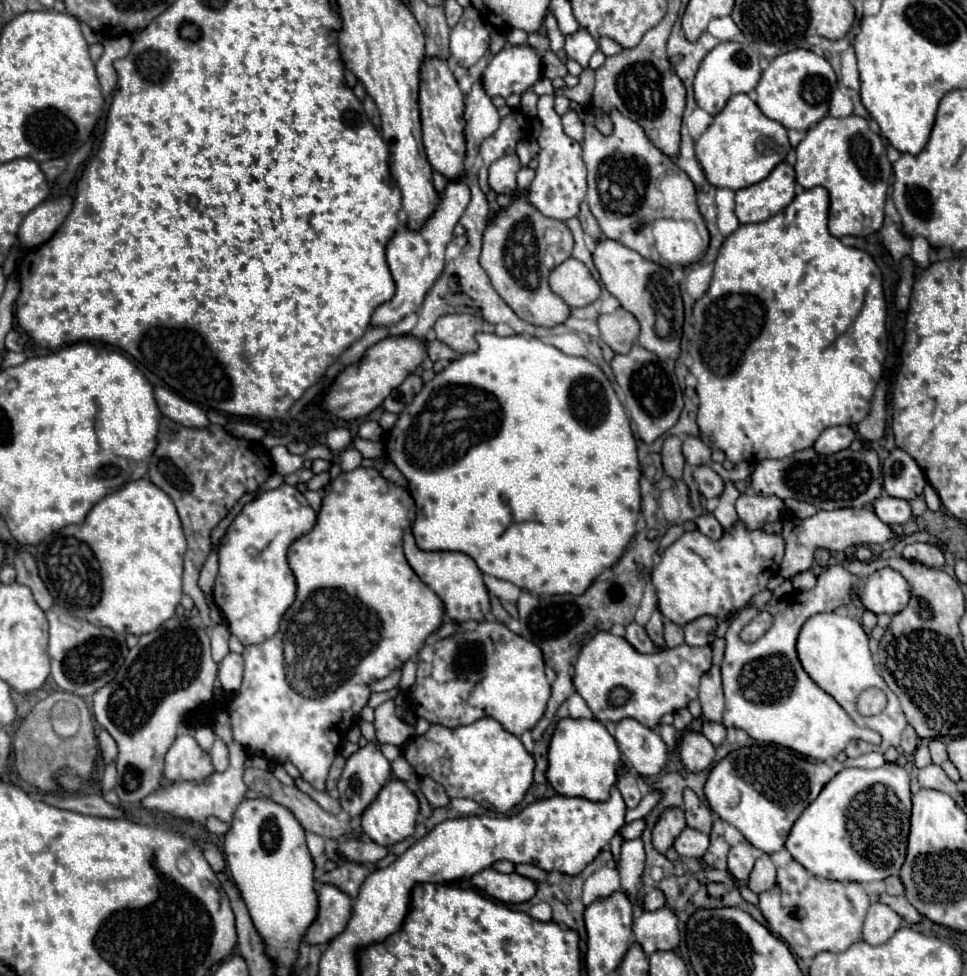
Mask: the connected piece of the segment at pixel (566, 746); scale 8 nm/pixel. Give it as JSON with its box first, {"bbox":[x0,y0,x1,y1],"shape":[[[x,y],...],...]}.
{"bbox":[547,718,621,800],"shape":[[[563,718],[551,736],[547,750],[547,780],[553,790],[567,798],[587,798],[587,800],[607,800],[611,786],[617,782],[617,768],[621,766],[621,756],[615,738],[599,720],[575,720]]]}

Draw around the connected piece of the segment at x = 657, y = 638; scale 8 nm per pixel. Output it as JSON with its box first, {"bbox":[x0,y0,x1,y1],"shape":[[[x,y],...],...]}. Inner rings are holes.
{"bbox":[645,610,665,648],"shape":[[[655,610],[651,614],[651,620],[645,624],[645,632],[647,632],[647,636],[653,640],[653,644],[657,648],[663,648],[665,646],[665,642],[663,642],[663,620],[661,618],[663,618],[661,612]]]}

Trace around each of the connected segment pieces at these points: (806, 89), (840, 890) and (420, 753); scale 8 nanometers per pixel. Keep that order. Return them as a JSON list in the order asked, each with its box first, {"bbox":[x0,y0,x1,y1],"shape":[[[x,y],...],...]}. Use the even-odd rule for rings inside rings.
[{"bbox":[755,48,837,132],"shape":[[[799,48],[773,58],[769,66],[763,70],[755,92],[757,92],[757,106],[767,118],[779,122],[787,130],[791,128],[805,132],[811,124],[827,116],[829,100],[835,88],[837,76],[831,64],[825,58],[817,56],[815,52]]]},{"bbox":[759,860,869,958],"shape":[[[795,860],[777,870],[777,884],[773,890],[759,894],[759,908],[767,918],[771,930],[781,936],[799,958],[815,958],[819,952],[845,952],[851,944],[861,940],[861,926],[869,908],[869,896],[857,882],[831,882],[815,878]]]},{"bbox":[403,718,533,812],"shape":[[[481,718],[473,724],[467,726],[457,726],[457,728],[447,728],[447,726],[439,726],[433,724],[423,736],[415,736],[413,740],[409,740],[403,748],[403,758],[413,766],[413,770],[417,772],[417,776],[425,778],[433,778],[437,780],[449,798],[471,798],[477,804],[481,804],[487,810],[493,812],[509,812],[513,806],[517,806],[525,792],[529,790],[531,782],[533,782],[533,756],[523,748],[521,740],[509,732],[505,732],[501,728],[501,724],[493,718]]]}]

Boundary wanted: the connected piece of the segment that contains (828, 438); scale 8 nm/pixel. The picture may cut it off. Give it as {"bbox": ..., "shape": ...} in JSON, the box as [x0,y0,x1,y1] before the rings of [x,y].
{"bbox":[813,426,855,454],"shape":[[[835,426],[835,428],[827,428],[825,432],[821,432],[821,436],[813,444],[813,448],[815,448],[815,452],[821,452],[821,454],[833,454],[833,452],[849,448],[853,438],[855,438],[853,428]]]}

